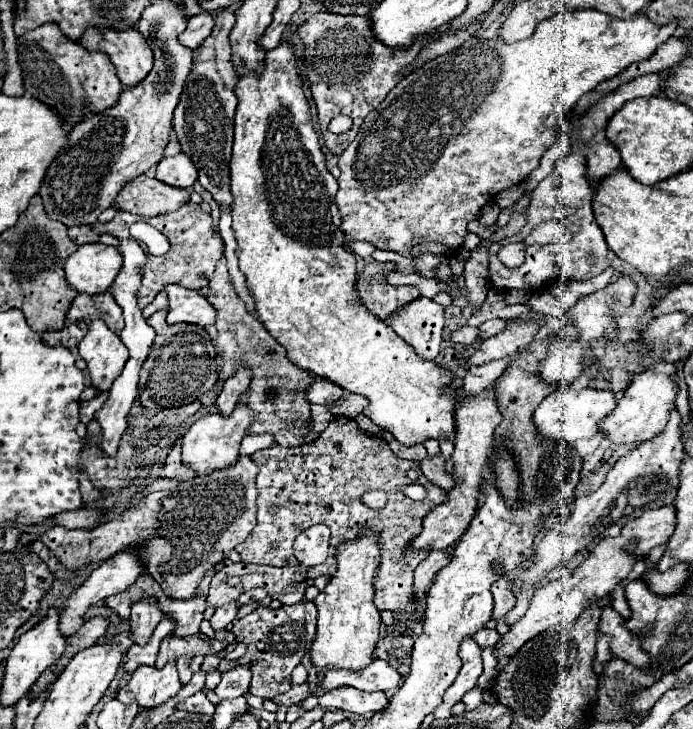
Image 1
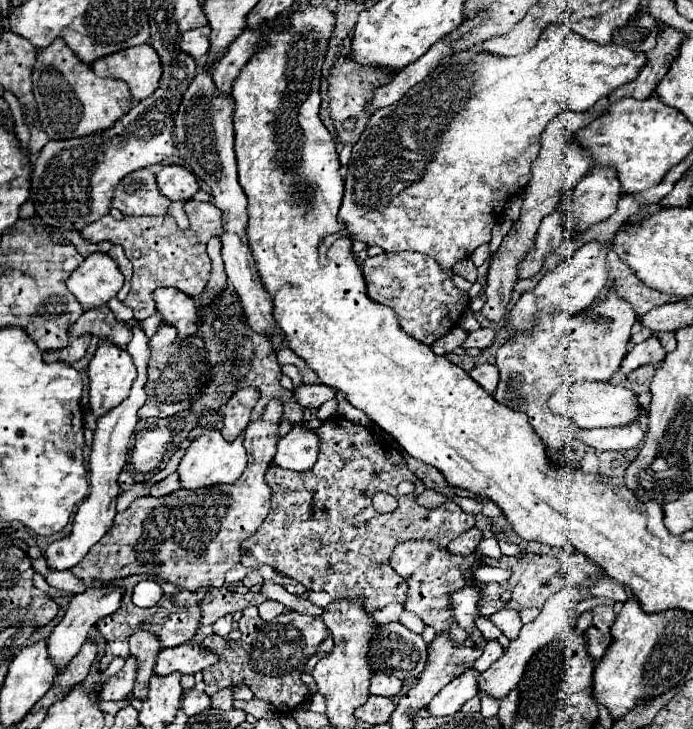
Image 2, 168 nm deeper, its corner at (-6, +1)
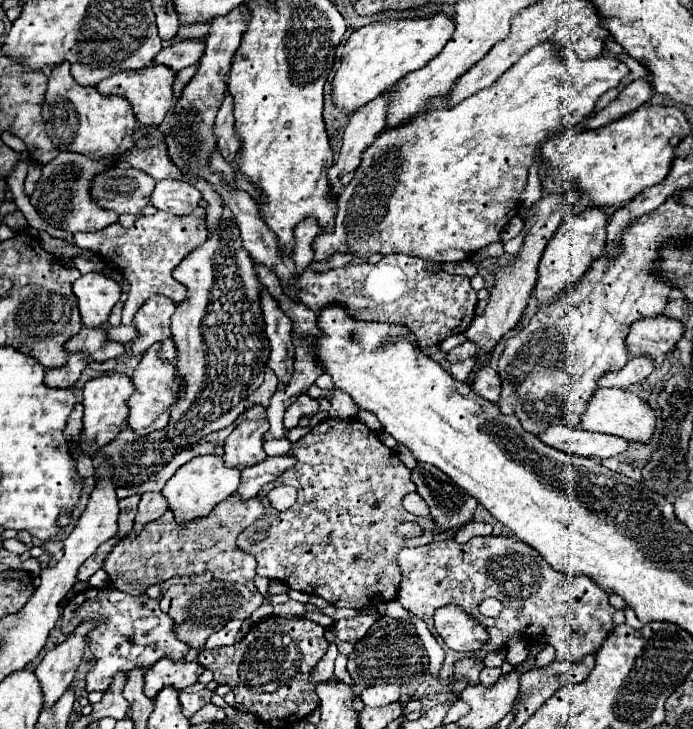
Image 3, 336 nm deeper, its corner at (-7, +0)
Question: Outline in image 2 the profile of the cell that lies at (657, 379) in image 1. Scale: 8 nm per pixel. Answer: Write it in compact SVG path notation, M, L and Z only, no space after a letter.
M645 411L637 417L637 423L631 427L609 427L609 429L577 429L575 439L593 447L595 451L621 451L633 449L641 443L645 435Z

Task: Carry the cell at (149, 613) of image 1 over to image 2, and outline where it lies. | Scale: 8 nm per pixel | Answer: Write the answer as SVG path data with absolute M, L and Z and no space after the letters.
M137 631L133 639L129 639L129 645L131 645L131 655L137 659L137 679L131 691L131 699L145 701L149 691L149 679L153 675L155 659L161 647L157 645L155 635L149 635L149 631Z

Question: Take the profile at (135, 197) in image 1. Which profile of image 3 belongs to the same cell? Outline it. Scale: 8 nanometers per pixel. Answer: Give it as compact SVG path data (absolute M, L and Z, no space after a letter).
M114 166L104 174L98 174L92 182L92 196L102 208L114 210L116 214L140 216L150 204L154 190L154 178L136 168Z

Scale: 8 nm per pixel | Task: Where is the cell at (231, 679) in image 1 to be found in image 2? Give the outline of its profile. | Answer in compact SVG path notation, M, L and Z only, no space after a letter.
M219 689L213 697L211 697L211 707L221 709L221 711L229 711L233 707L233 697L231 697L231 689Z

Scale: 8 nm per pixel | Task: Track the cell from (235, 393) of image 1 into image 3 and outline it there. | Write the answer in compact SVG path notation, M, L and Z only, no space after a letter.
M260 404L250 406L242 414L242 422L232 430L224 444L226 466L254 466L266 458L262 436L268 430L266 412Z

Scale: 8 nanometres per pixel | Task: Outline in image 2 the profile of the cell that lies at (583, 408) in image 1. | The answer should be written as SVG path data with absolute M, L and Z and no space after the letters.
M573 383L571 387L559 389L551 399L549 399L549 409L553 413L561 415L571 415L571 419L577 423L581 429L595 429L595 427L621 427L629 425L635 421L635 417L641 411L641 405L637 401L637 395L621 385L611 385L611 383Z

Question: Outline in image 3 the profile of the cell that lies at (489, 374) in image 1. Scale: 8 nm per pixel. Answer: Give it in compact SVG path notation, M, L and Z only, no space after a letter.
M484 364L476 374L474 374L474 380L472 380L472 390L476 394L480 394L482 398L490 400L490 402L496 402L498 396L500 396L500 376L494 368L490 368L488 364Z

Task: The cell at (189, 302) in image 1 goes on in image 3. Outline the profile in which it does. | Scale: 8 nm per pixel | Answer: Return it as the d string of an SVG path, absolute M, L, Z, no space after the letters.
M154 294L150 296L150 300L146 300L146 304L138 310L138 314L134 316L134 326L138 328L138 338L132 342L130 350L132 354L140 354L146 352L154 342L162 342L162 350L160 356L166 362L174 362L176 360L176 348L174 348L174 338L170 332L170 320L172 314L176 310L174 300Z

